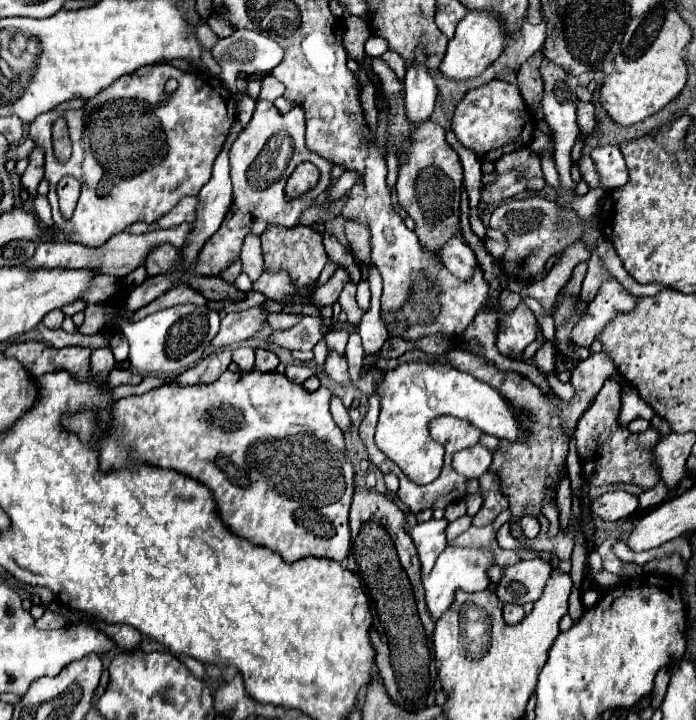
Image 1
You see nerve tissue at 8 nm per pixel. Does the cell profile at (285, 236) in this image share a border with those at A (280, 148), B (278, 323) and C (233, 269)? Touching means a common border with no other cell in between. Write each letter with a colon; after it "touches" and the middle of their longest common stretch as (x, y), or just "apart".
A: touches (279, 225)
B: apart
C: apart

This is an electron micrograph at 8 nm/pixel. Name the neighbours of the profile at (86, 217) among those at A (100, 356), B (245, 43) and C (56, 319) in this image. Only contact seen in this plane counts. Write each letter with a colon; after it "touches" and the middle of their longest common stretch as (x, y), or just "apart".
A: apart
B: touches (225, 86)
C: apart

